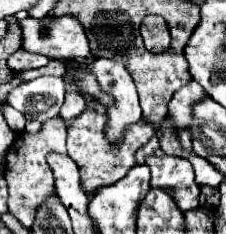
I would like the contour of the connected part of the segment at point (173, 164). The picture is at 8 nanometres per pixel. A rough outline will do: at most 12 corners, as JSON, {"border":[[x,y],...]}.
{"border":[[149,156],[151,188],[173,190],[181,212],[199,206],[193,166]]}

